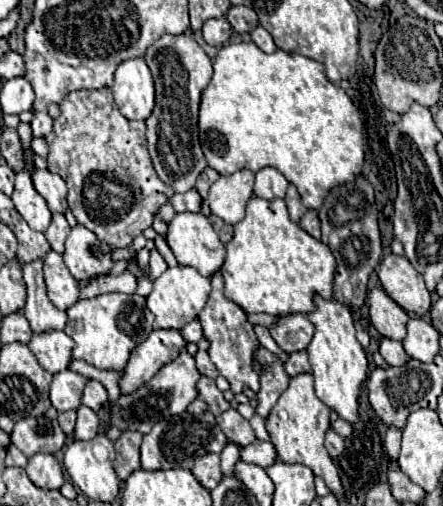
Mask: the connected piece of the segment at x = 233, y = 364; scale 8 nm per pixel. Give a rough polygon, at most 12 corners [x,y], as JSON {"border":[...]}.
{"border":[[219,271],[199,313],[209,357],[233,393],[257,393],[259,341],[223,295]]}

